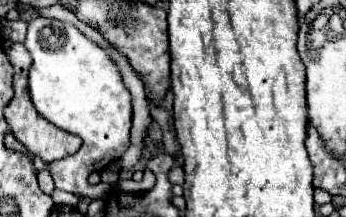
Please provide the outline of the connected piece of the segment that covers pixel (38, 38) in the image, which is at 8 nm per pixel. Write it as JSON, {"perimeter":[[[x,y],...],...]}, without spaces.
{"perimeter":[[[36,16],[28,22],[24,46],[32,54],[28,88],[36,112],[50,124],[82,138],[82,148],[76,156],[66,156],[48,166],[56,188],[88,198],[102,198],[108,194],[108,188],[90,186],[88,176],[118,160],[130,146],[130,92],[122,84],[116,64],[80,30],[44,16]]]}

